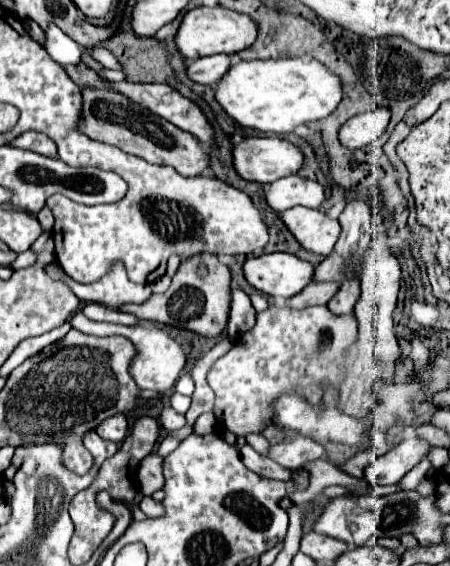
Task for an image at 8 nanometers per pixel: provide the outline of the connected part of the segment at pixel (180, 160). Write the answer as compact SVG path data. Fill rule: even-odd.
M107 86L81 88L81 94L83 108L79 118L79 132L83 132L85 136L123 148L127 154L135 154L151 164L173 166L183 176L203 176L211 170L209 154L201 148L199 140L193 134L171 126L171 122L159 118L151 110L145 110L141 104L129 100L121 92L111 88L107 90Z

